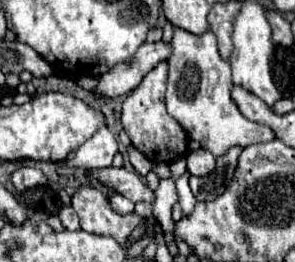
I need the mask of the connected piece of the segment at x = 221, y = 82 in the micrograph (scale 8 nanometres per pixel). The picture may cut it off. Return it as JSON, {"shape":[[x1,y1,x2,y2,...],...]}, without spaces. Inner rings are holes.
{"shape":[[175,29,173,33,173,53,169,57,169,83,165,93,167,113,183,127,189,139,197,141,203,149,211,151,215,157,225,155,231,147,249,147,255,143,273,141,275,135,269,127,245,119,239,107,231,99,231,65,221,59,217,51,217,39,211,31,203,35,193,35,185,29],[213,67,213,85,209,73]]}

